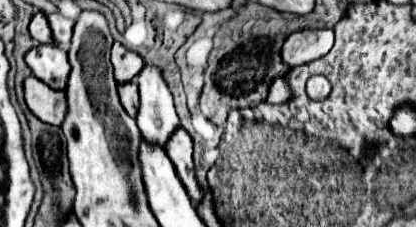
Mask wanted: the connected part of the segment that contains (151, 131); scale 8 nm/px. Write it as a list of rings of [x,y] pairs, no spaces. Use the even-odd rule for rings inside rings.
[[[145,62],[143,70],[137,74],[137,84],[141,94],[137,126],[147,142],[165,146],[171,132],[179,126],[179,116],[161,68]]]

